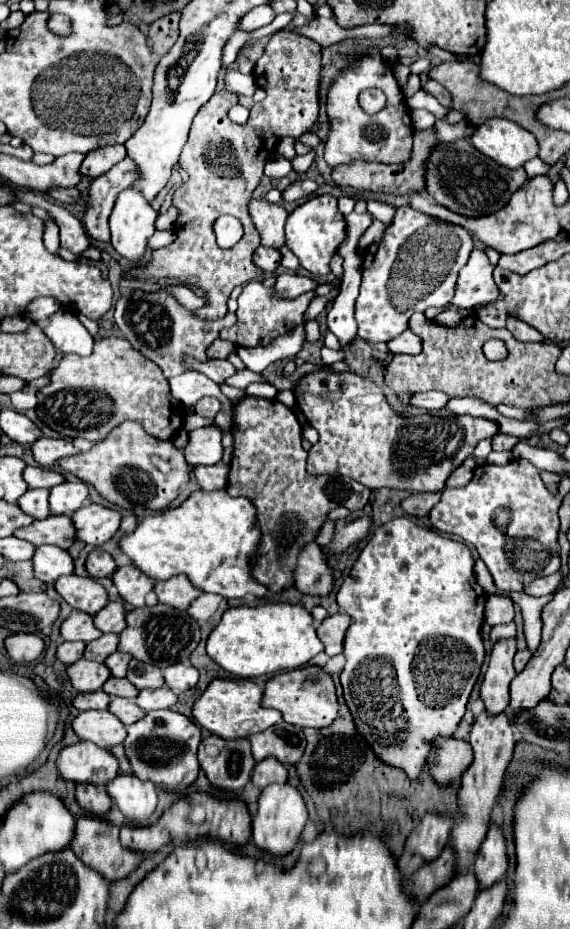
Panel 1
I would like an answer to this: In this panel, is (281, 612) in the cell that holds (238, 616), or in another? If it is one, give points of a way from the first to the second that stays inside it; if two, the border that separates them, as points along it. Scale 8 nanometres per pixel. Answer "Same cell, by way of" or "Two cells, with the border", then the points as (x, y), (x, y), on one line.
Same cell, by way of (265, 610)

